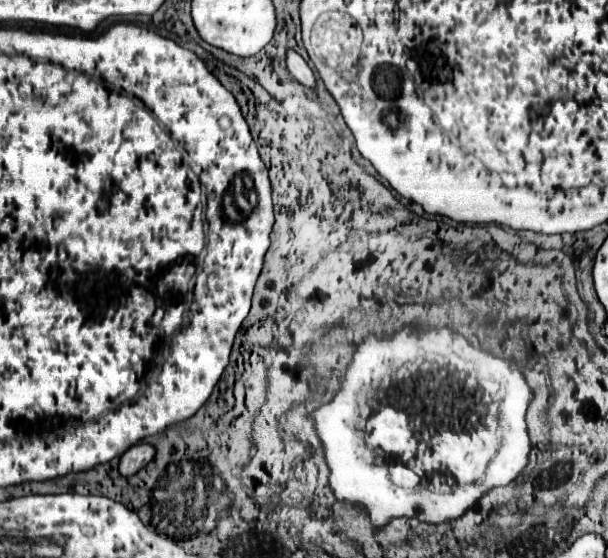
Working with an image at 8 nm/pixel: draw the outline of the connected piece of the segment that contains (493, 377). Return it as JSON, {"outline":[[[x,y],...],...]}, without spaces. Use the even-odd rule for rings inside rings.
{"outline":[[[406,325],[402,331],[396,331],[394,335],[366,337],[353,353],[352,362],[346,370],[346,377],[340,383],[340,391],[334,395],[334,399],[330,403],[320,405],[318,409],[310,411],[308,417],[314,421],[316,435],[320,437],[322,447],[324,447],[326,465],[330,469],[328,481],[330,481],[330,489],[334,491],[336,501],[350,503],[360,513],[364,513],[368,517],[374,533],[378,533],[392,519],[400,519],[400,517],[408,517],[408,519],[416,517],[418,521],[430,523],[430,525],[442,525],[448,521],[456,521],[464,513],[474,509],[478,505],[478,501],[494,487],[506,487],[506,485],[514,483],[524,473],[524,469],[528,465],[528,455],[532,451],[528,425],[526,425],[526,411],[528,411],[532,397],[534,397],[534,393],[528,387],[526,377],[514,359],[502,359],[502,357],[496,357],[490,349],[474,347],[474,345],[470,345],[470,341],[466,337],[458,335],[450,327],[418,329],[416,325]],[[508,459],[512,459],[512,463],[508,467],[504,467]]]}

